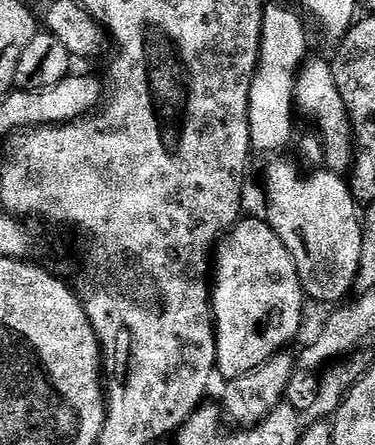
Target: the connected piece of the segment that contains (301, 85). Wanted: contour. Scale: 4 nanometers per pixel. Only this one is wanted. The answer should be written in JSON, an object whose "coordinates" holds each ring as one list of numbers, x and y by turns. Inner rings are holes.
{"coordinates":[[305,60,296,74,296,91,294,105,304,117,316,121,318,136,324,148,323,168,329,173,347,174,352,168,354,142,352,139,352,120,346,111,346,103,342,103,342,95,334,83,334,71,327,60]]}

